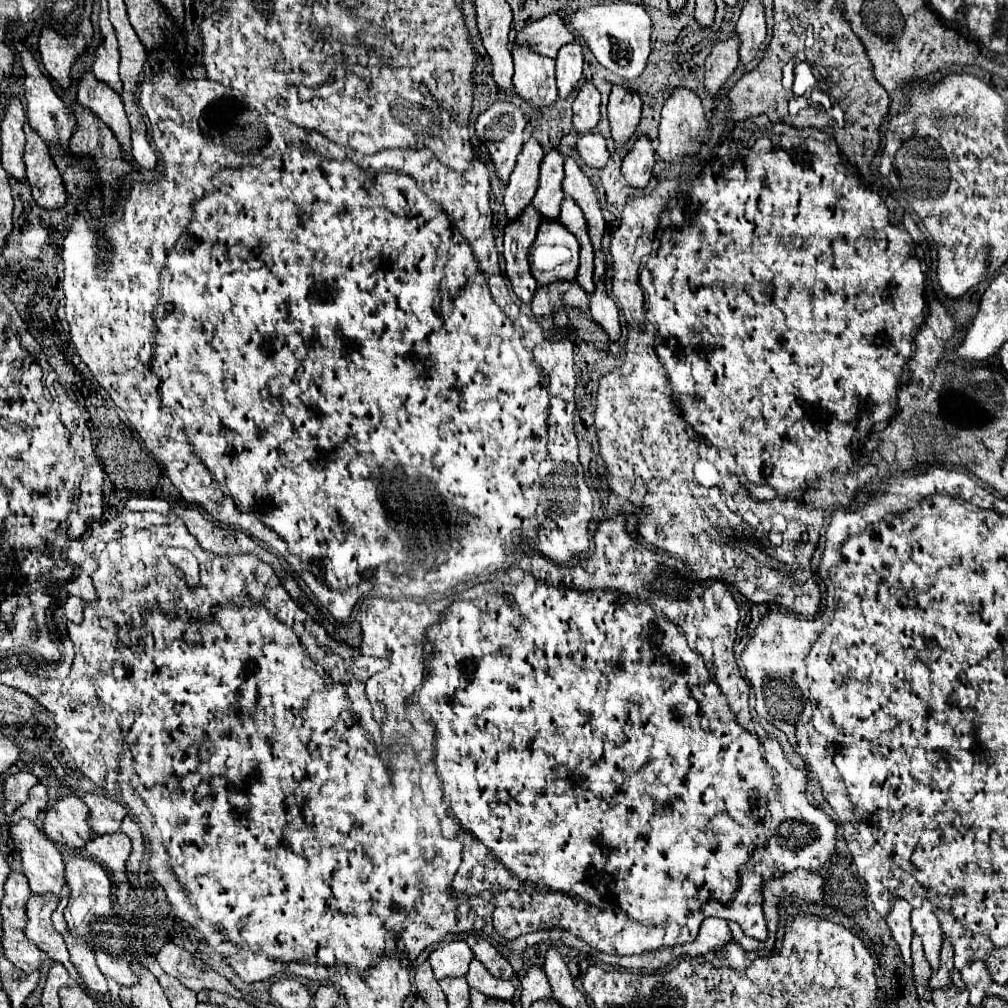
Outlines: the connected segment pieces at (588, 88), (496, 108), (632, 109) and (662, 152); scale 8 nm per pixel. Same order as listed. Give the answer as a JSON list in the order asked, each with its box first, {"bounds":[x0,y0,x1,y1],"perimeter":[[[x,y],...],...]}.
[{"bounds":[573,83,599,133],"perimeter":[[[585,83],[573,101],[573,125],[579,133],[595,129],[599,123],[599,91],[593,83]]]},{"bounds":[475,101,527,183],"perimeter":[[[495,101],[475,123],[477,137],[487,145],[501,183],[509,181],[517,155],[521,153],[525,123],[527,119],[521,107],[509,101]]]},{"bounds":[609,85,641,143],"perimeter":[[[613,85],[609,95],[609,123],[611,135],[617,143],[627,141],[641,119],[641,97],[621,85]]]},{"bounds":[657,87,707,163],"perimeter":[[[677,87],[671,97],[665,101],[661,109],[661,123],[659,123],[659,147],[657,155],[667,163],[679,163],[685,155],[693,155],[699,151],[699,143],[707,139],[705,129],[705,113],[701,107],[701,99],[695,95],[693,89]]]}]

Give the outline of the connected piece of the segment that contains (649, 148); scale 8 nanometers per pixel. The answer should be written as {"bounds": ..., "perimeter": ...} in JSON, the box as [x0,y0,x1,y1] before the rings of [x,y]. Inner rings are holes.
{"bounds":[621,135,657,189],"perimeter":[[[639,135],[633,143],[633,149],[627,151],[627,155],[623,159],[623,167],[621,167],[621,173],[627,179],[627,183],[635,189],[647,187],[655,159],[657,157],[655,157],[651,139],[647,135]]]}

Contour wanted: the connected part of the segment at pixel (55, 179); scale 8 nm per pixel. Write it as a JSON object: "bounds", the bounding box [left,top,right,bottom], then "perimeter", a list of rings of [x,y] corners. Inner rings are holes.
{"bounds":[25,123,67,209],"perimeter":[[[25,123],[25,165],[27,165],[27,181],[31,183],[33,197],[39,203],[39,207],[55,209],[63,207],[67,201],[67,191],[61,179],[61,173],[57,171],[47,143]]]}

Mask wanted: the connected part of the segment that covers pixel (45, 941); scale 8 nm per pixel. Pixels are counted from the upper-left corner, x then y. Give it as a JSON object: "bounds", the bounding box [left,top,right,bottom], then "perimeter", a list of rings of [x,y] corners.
{"bounds":[25,895,85,987],"perimeter":[[[31,895],[31,899],[27,901],[27,925],[25,925],[25,935],[45,953],[49,955],[49,959],[57,959],[65,965],[65,969],[69,971],[71,979],[85,987],[81,983],[81,975],[77,975],[77,969],[73,967],[73,963],[69,963],[69,951],[65,947],[65,941],[61,939],[61,935],[57,935],[57,931],[53,931],[51,925],[51,913],[57,909],[59,899],[53,895]]]}

